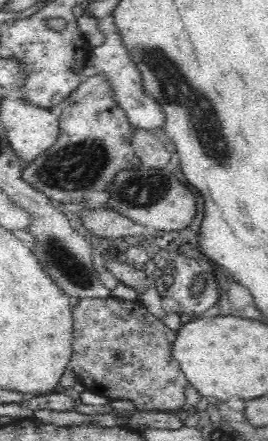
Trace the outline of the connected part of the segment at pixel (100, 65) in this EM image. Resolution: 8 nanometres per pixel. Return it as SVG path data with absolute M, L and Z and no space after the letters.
M110 33L104 38L102 44L92 47L81 74L87 78L96 75L96 73L106 73L110 77L111 85L114 85L115 88L115 97L118 98L120 108L126 111L132 126L157 135L165 133L166 111L158 99L154 99L146 93L142 74L128 57L127 50L122 45L121 36L118 33Z

